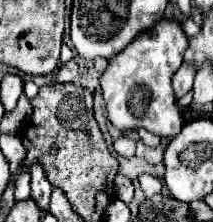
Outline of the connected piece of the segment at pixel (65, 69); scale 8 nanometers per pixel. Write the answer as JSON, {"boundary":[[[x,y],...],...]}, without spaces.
{"boundary":[[[71,58],[69,62],[61,64],[55,82],[73,82],[73,80],[77,78],[77,74],[79,74],[79,66],[77,66],[77,62]]]}

